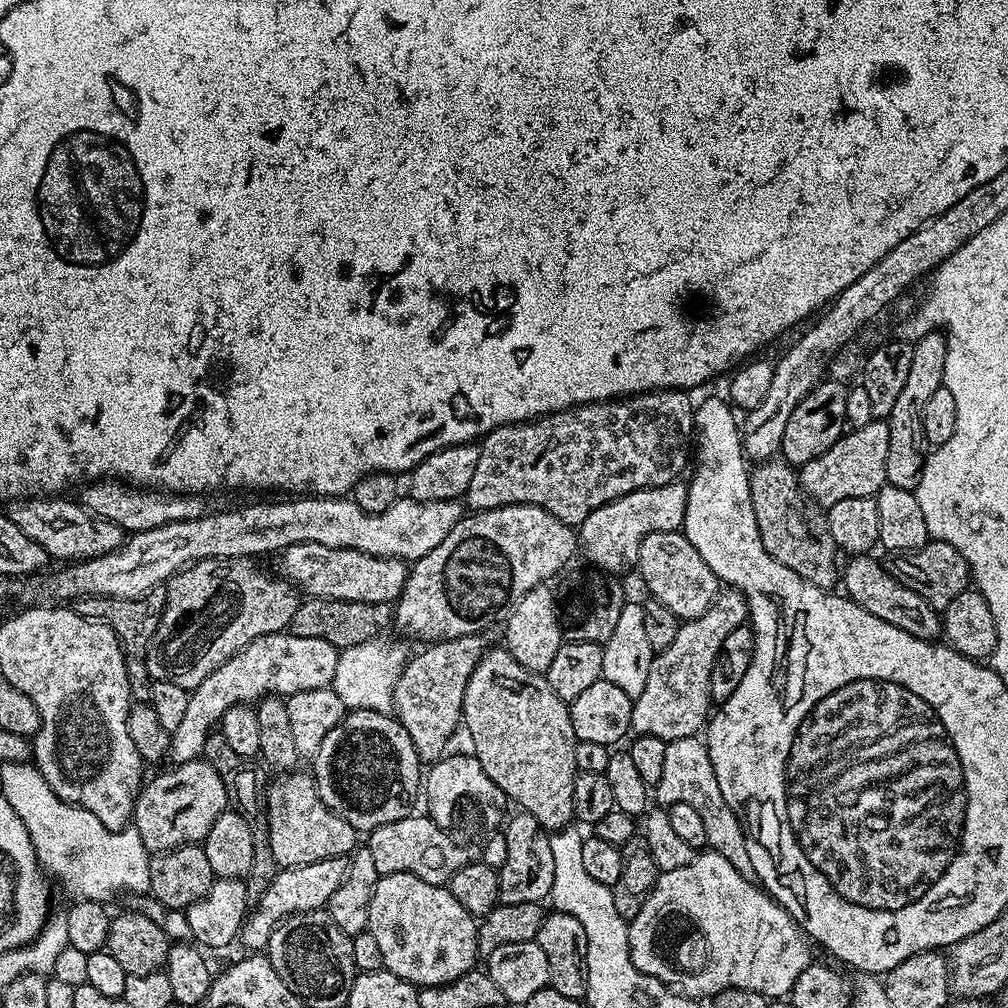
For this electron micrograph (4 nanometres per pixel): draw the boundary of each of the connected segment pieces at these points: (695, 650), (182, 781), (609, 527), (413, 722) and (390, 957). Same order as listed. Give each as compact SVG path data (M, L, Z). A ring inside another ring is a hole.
M724 590L706 614L683 621L674 642L653 655L650 674L646 674L646 687L632 701L631 731L636 736L653 736L666 742L697 735L710 719L708 704L713 703L710 670L714 670L714 658L718 658L718 650L730 630L742 626L747 620L748 604L744 595L735 590Z
M188 760L169 769L169 772L164 772L153 780L151 777L136 799L134 827L149 854L173 852L184 844L200 844L206 838L210 826L214 826L220 813L230 804L222 778L207 760Z
M673 482L666 486L657 488L643 488L637 492L626 494L606 506L598 506L581 522L578 526L578 548L592 564L597 564L597 569L603 570L608 574L623 573L623 568L637 567L640 558L640 547L642 542L650 534L655 532L679 532L684 527L684 515L686 514L686 498L688 489L683 483Z
M487 635L463 636L453 640L442 640L427 645L425 652L411 657L404 665L402 674L394 686L392 708L400 725L407 730L421 761L435 762L445 755L448 739L462 724L464 711L462 698L474 666L481 656L489 651Z
M403 872L381 876L374 890L374 898L370 898L368 931L374 934L374 938L378 938L384 968L402 978L407 984L416 985L417 989L449 984L477 967L477 927L477 917L469 914L466 906L462 906L462 902L454 898L454 894L447 886L422 882L422 878L414 874Z

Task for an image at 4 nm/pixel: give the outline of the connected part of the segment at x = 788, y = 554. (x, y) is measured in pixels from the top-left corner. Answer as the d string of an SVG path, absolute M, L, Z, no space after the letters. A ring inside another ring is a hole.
M783 458L761 460L751 469L748 482L754 522L758 524L766 554L782 562L786 570L794 570L798 578L819 588L835 589L838 584L838 549L834 538L830 538L825 509L808 499L800 485L797 469Z

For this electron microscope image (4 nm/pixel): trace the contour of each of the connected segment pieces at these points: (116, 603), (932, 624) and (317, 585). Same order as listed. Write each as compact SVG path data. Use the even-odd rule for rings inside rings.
M167 587L152 588L138 600L109 600L102 596L87 596L85 600L75 601L74 607L78 614L99 618L114 630L120 644L124 647L124 661L130 678L132 695L137 701L148 702L151 698L151 686L153 678L148 673L146 654L150 642L154 638L154 630L158 630L158 622L164 613L166 606Z
M871 555L852 556L849 564L842 568L842 588L848 599L852 600L866 614L874 614L882 622L890 626L898 626L898 630L906 630L906 634L914 634L914 638L922 638L933 642L939 641L942 636L942 616L937 609L922 598L922 594L914 594L889 574L887 567L876 560L871 560Z
M302 542L279 553L279 571L308 598L349 600L373 606L391 605L400 599L400 592L410 571L409 565L398 558L362 554L362 550L327 548L314 542Z

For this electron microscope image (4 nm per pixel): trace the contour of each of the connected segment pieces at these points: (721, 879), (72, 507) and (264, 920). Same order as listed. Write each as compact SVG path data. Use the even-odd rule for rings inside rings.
M711 850L701 851L692 863L678 866L678 870L659 873L656 885L628 926L628 949L634 966L689 998L711 998L727 988L754 990L769 998L787 997L794 982L798 982L798 974L810 963L808 948L809 941L791 914L745 873L734 870L722 854Z
M30 496L13 501L6 515L28 538L38 542L51 559L58 562L79 562L100 557L118 549L126 539L124 529L108 519L94 515L81 503L64 499L64 496Z
M342 856L326 858L322 862L310 862L306 866L280 868L260 900L251 905L244 925L240 928L239 943L244 943L248 947L247 951L252 954L267 949L270 934L287 916L296 912L327 909L330 897L334 895L334 890L338 890L338 886L342 886L347 872L348 860Z

